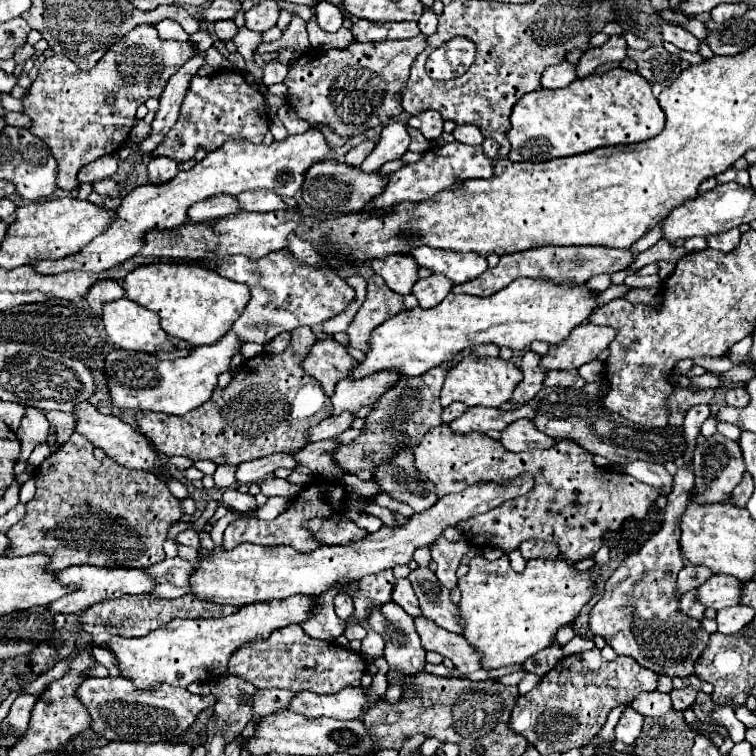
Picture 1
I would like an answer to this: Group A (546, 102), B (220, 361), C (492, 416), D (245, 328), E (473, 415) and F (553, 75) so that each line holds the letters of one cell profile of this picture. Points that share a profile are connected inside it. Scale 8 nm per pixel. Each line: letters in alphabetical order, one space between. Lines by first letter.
A
B
C E
D
F

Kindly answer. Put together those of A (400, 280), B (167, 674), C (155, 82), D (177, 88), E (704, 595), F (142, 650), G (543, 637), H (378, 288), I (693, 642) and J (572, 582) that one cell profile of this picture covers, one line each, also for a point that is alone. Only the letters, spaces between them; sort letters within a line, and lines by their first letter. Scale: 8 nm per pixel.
A
B F
C
D
E
G J
H
I

